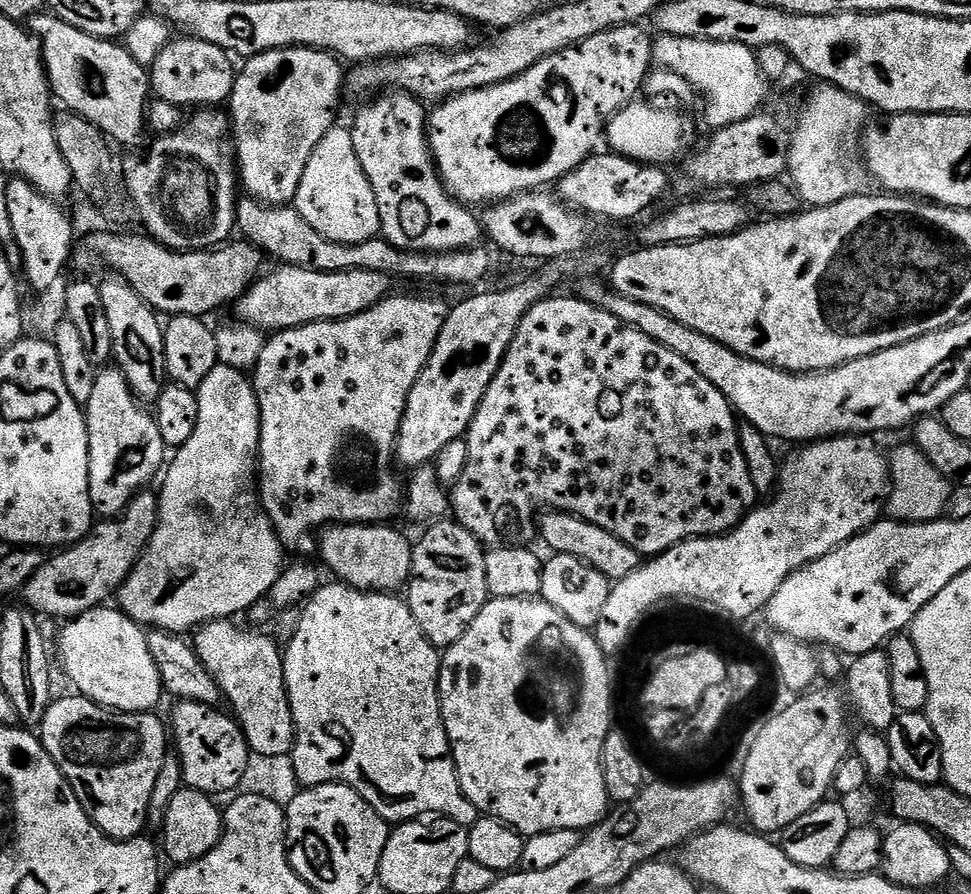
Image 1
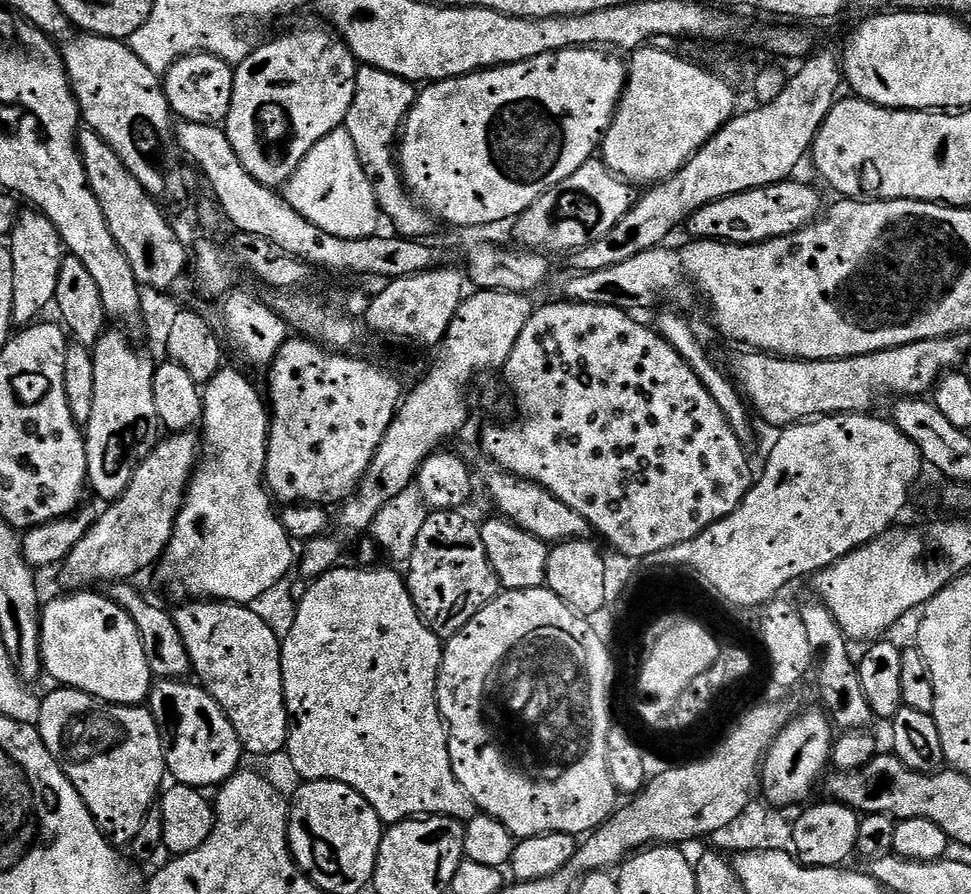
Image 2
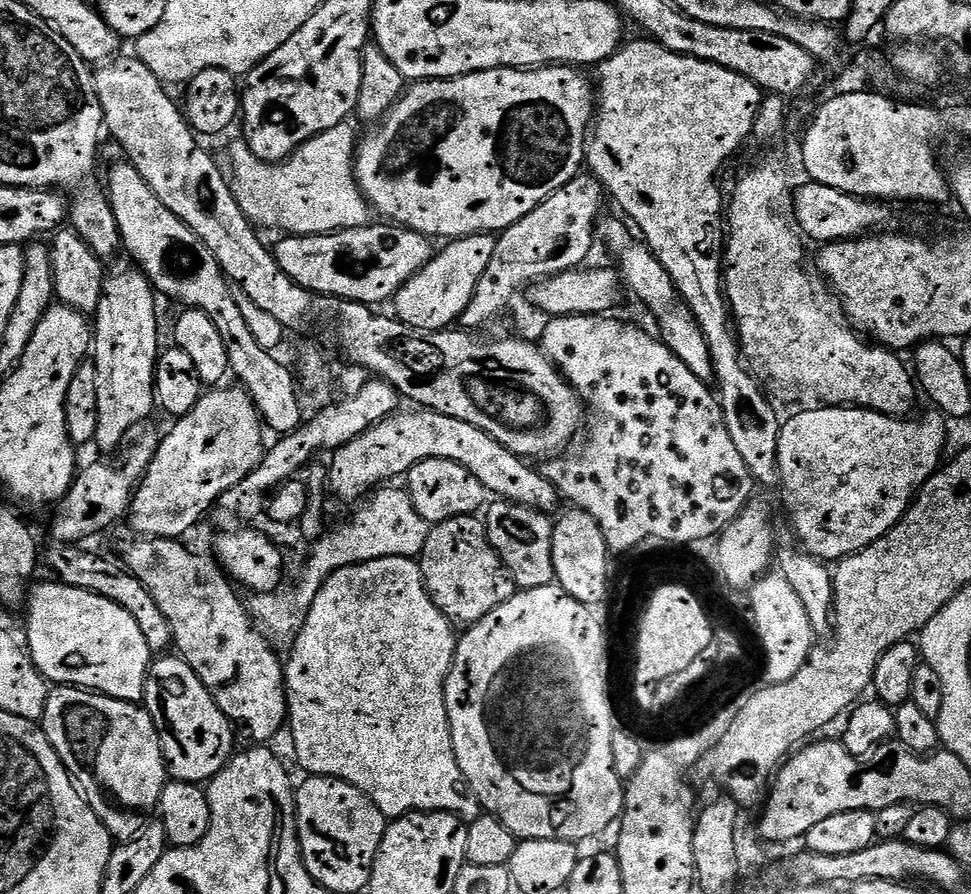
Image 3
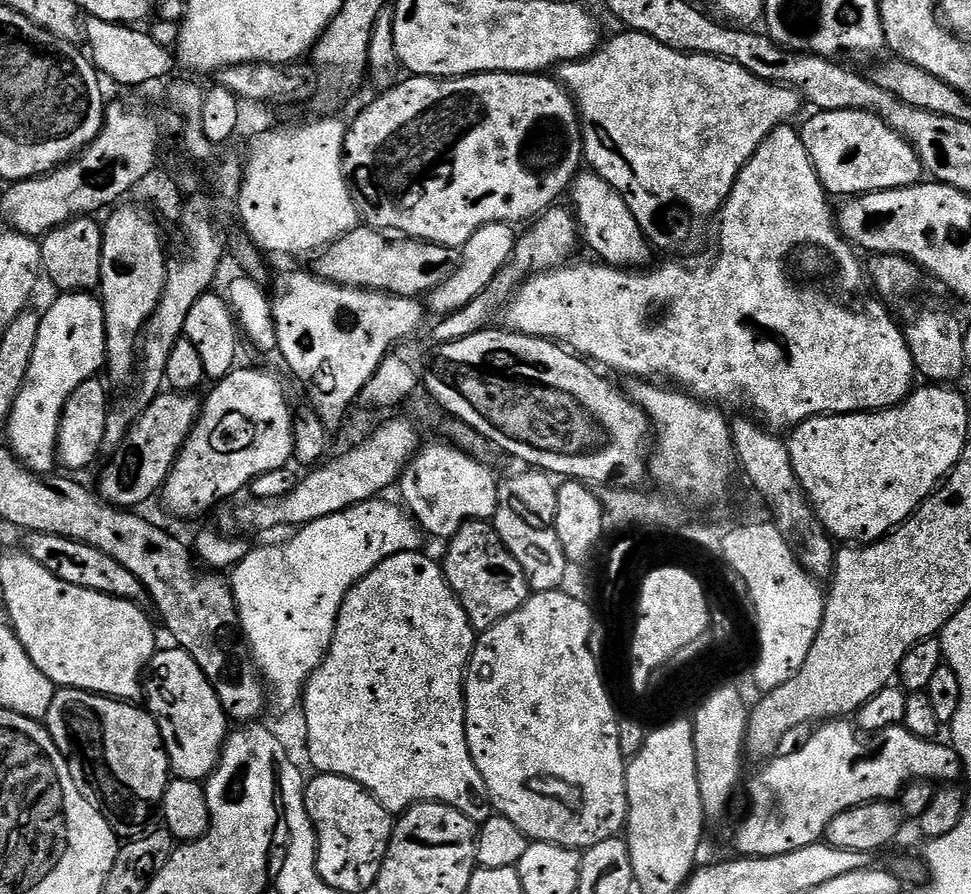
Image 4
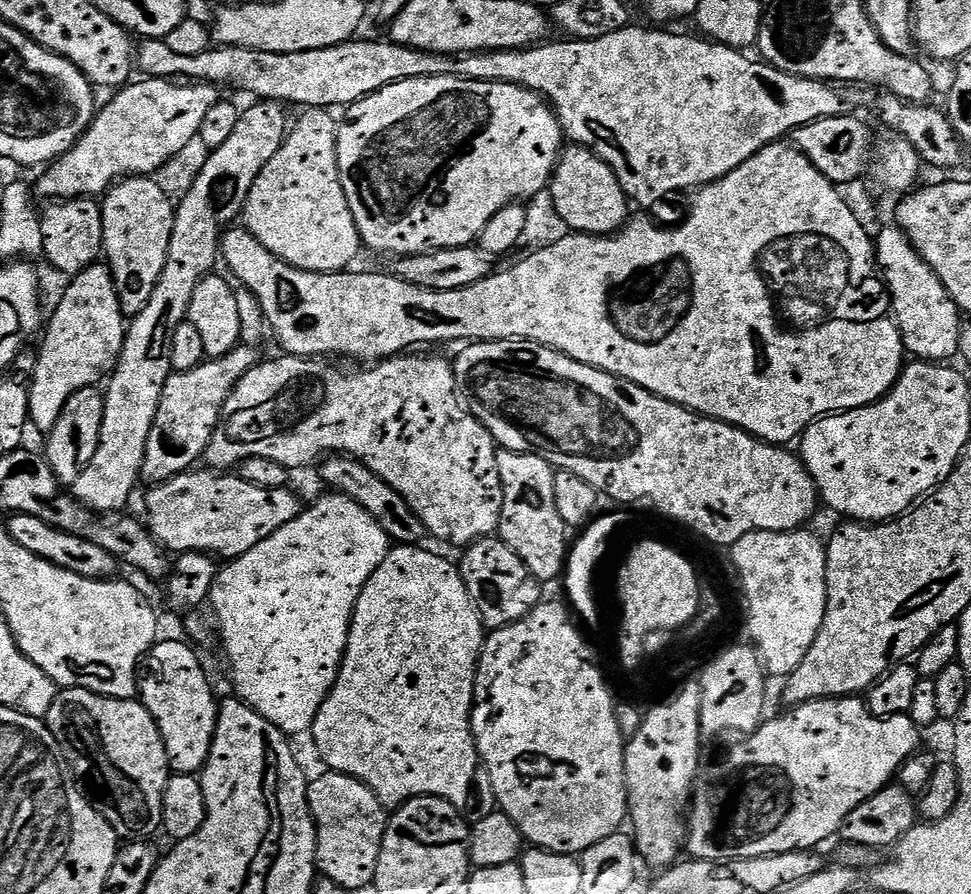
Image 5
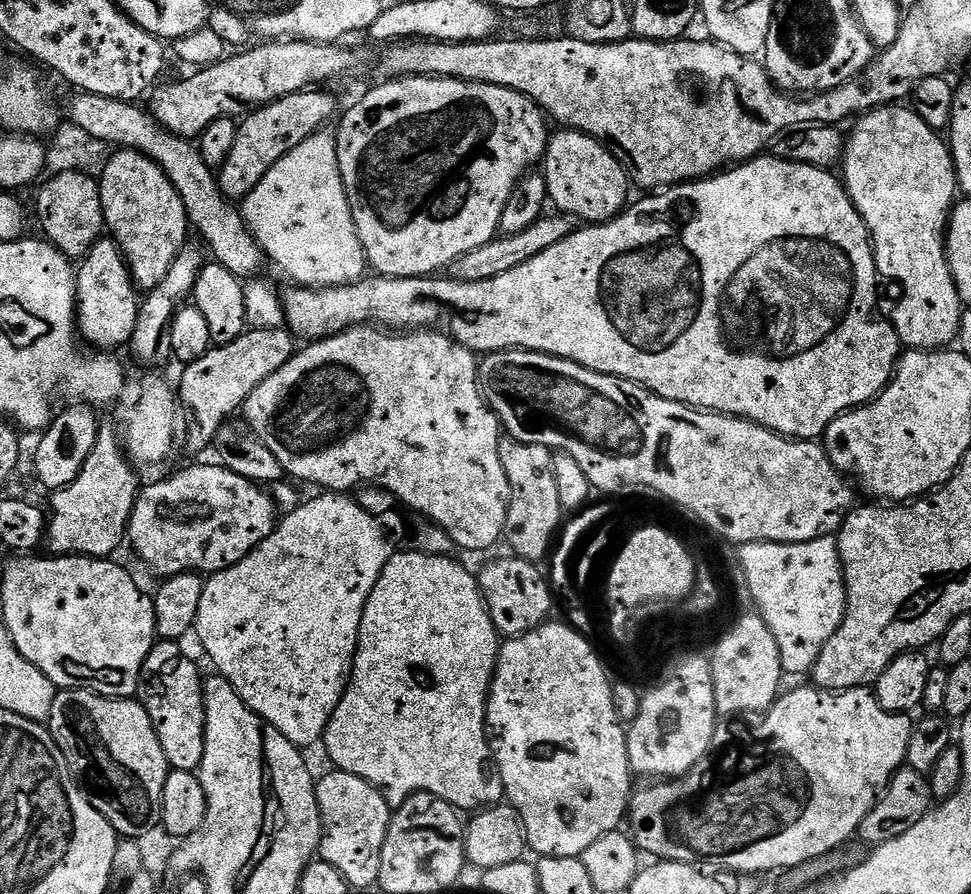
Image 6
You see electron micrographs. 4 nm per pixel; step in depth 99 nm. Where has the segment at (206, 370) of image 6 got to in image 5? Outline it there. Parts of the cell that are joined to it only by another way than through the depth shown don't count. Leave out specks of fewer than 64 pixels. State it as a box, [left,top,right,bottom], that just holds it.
[141,345,259,486]

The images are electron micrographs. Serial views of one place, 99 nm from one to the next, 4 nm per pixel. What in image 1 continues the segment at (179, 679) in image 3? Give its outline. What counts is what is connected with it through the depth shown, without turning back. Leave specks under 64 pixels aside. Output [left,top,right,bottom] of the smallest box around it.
[170,700,250,794]

